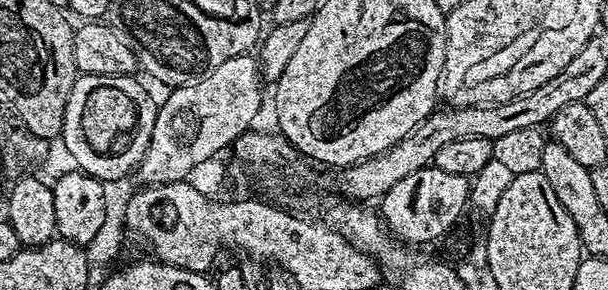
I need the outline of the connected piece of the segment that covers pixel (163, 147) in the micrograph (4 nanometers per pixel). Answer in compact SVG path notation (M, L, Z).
M246 55L227 59L227 63L219 63L206 77L200 77L188 85L178 85L173 93L164 102L160 102L157 111L157 122L151 131L151 143L147 147L145 157L139 166L142 182L145 185L162 185L184 181L193 167L198 166L203 160L211 160L228 150L234 141L244 133L254 128L253 120L261 109L261 85L263 78L256 56Z

